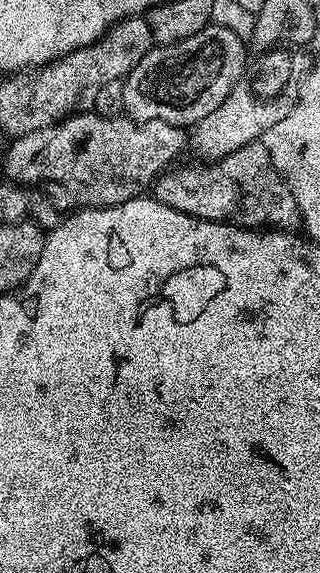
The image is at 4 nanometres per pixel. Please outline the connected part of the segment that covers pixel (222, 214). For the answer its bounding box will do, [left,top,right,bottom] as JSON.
[153,140,300,231]

